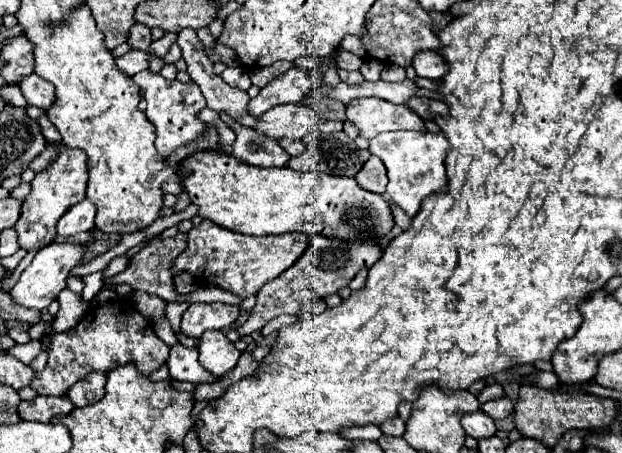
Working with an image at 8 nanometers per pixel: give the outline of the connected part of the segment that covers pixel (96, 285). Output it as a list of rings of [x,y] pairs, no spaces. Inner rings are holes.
[[[96,272],[96,274],[90,274],[84,278],[84,290],[82,290],[82,298],[84,302],[90,302],[100,290],[102,290],[102,272]]]

